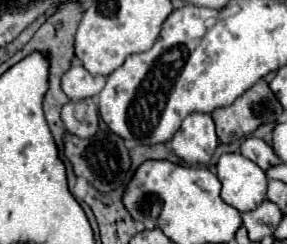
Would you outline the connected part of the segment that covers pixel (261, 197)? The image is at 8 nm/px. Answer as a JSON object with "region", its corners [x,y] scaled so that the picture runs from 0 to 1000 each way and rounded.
{"region":[[[774,631],[760,672],[774,820],[836,869],[899,852],[927,820],[927,705],[843,631]]]}

